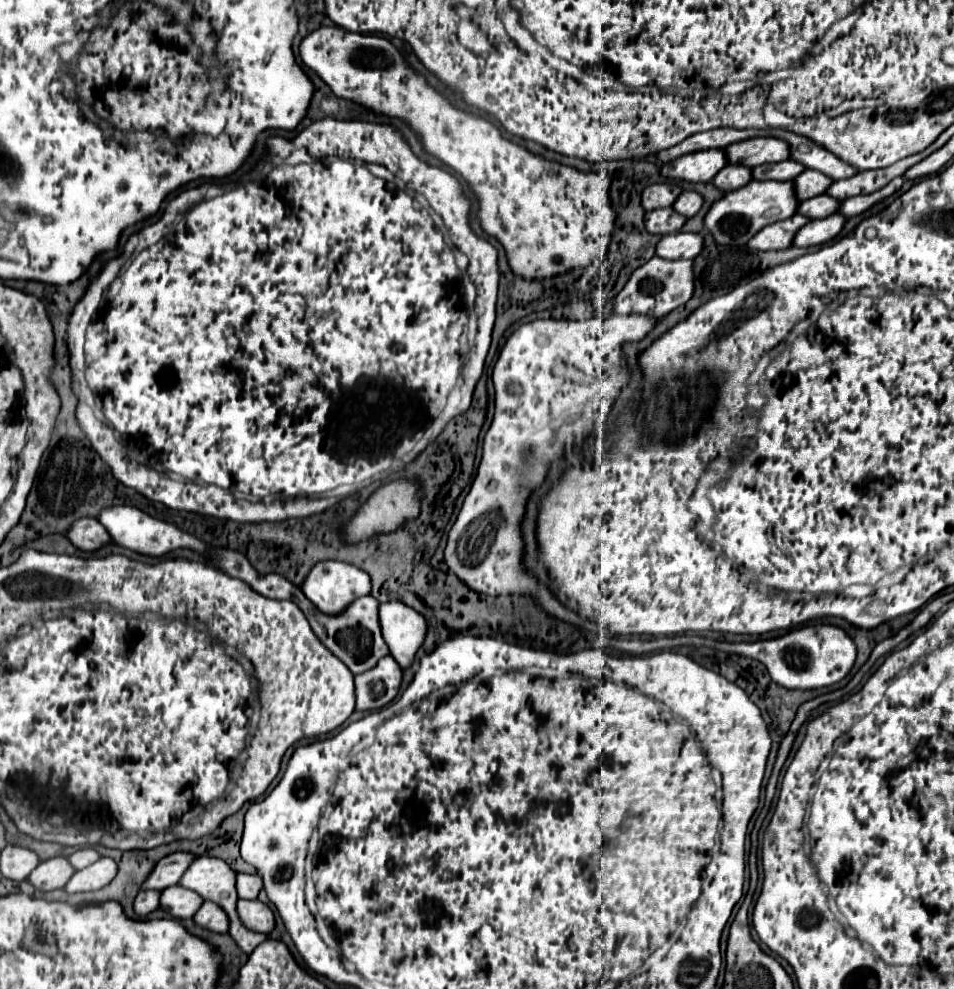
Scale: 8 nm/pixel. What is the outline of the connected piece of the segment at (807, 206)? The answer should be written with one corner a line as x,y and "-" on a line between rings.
817,195
807,201
801,201
797,207
799,215
807,215
807,219
825,219
833,215
839,207
839,201
829,195

